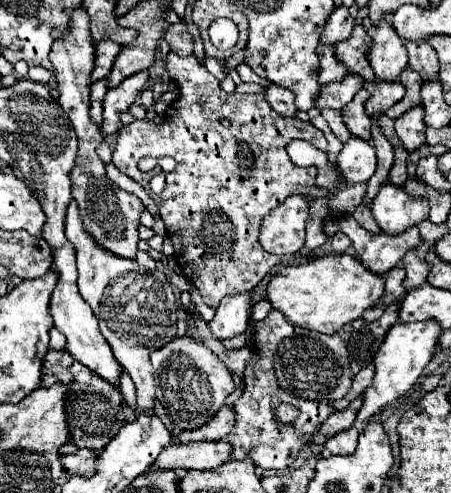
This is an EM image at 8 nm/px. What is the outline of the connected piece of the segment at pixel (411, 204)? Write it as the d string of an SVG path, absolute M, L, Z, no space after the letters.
M387 183L371 203L375 221L385 235L399 235L427 219L427 203L405 193L403 187Z

